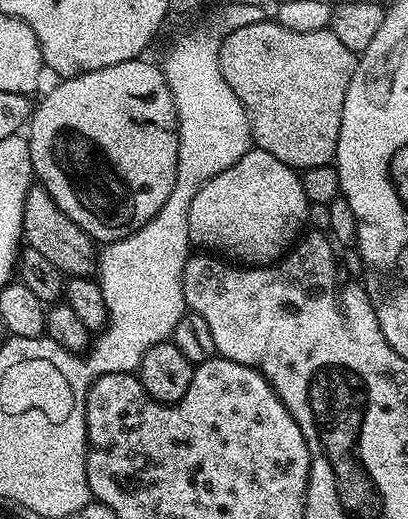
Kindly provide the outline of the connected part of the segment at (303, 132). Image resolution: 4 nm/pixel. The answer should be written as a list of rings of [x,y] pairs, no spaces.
[[[265,19],[258,23],[250,23],[246,27],[238,27],[231,30],[227,36],[228,38],[225,36],[220,42],[222,75],[226,79],[226,83],[230,83],[230,91],[234,91],[234,95],[238,95],[238,99],[248,112],[248,122],[252,128],[252,140],[255,148],[274,155],[274,159],[282,159],[282,163],[286,163],[291,169],[297,171],[333,164],[338,151],[338,135],[342,127],[342,107],[346,99],[346,91],[350,87],[350,79],[354,79],[354,71],[358,60],[357,54],[352,53],[350,47],[344,46],[338,39],[338,35],[332,33],[331,28],[322,31],[290,31],[286,27],[282,27],[279,20],[276,19],[272,19],[272,21],[271,19]]]

